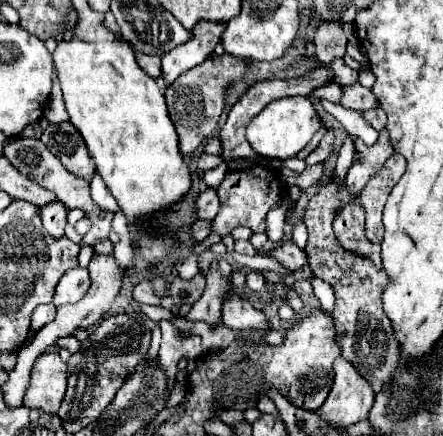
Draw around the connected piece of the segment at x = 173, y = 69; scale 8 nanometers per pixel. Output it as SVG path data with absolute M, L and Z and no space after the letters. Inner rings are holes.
M200 21L192 29L194 35L192 35L192 39L188 43L164 53L164 57L162 57L162 79L164 79L164 85L168 87L186 69L192 69L198 63L202 63L208 57L208 53L214 51L216 43L220 41L222 31L224 31L224 25L220 25L220 23Z

